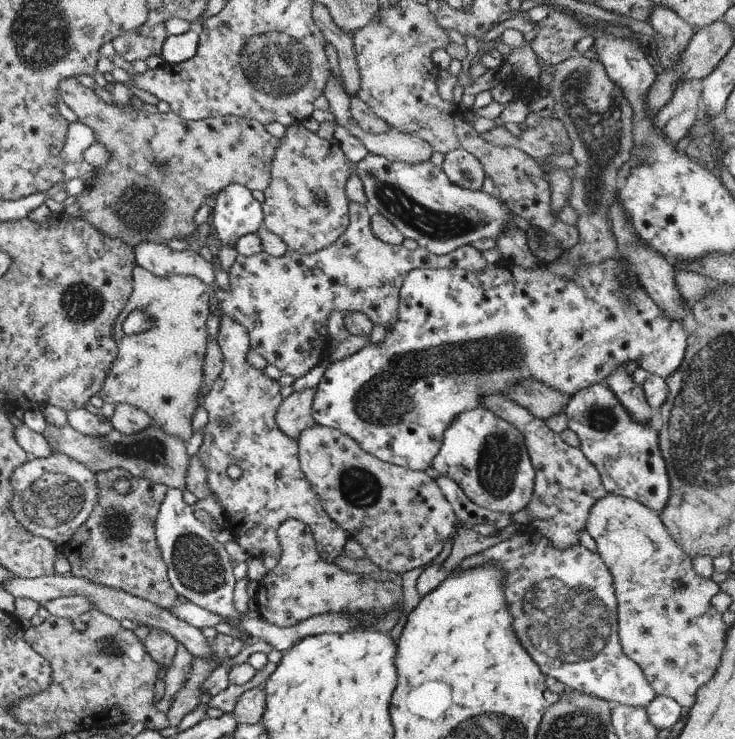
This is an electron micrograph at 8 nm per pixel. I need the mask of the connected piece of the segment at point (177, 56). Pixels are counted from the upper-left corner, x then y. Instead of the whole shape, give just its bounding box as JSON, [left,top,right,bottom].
[160,27,199,65]

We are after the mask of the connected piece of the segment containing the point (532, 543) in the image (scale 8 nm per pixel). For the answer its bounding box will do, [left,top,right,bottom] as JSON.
[450,525,655,708]

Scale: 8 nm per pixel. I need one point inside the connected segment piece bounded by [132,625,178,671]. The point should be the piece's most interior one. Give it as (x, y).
(161, 647)

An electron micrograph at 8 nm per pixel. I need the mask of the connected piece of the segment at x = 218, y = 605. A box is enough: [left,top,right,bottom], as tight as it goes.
[153,487,250,638]

